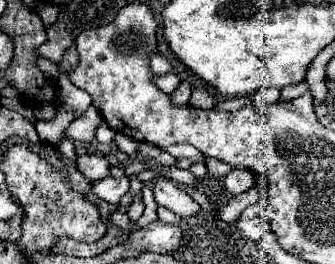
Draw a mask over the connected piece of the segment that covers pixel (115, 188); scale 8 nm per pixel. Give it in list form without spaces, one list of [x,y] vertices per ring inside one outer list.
[[[108,176],[108,178],[102,178],[94,184],[94,192],[96,192],[98,198],[112,202],[112,204],[118,206],[120,212],[125,214],[127,214],[128,208],[120,204],[120,199],[128,192],[128,188],[130,188],[130,180],[124,178],[124,176],[122,178]]]

